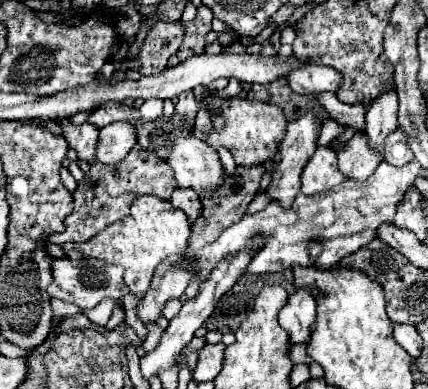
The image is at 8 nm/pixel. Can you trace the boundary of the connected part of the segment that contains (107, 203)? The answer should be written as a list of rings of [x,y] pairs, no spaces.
[[[140,146],[132,148],[130,154],[118,162],[116,166],[100,166],[98,162],[90,166],[90,172],[78,182],[78,188],[72,193],[74,209],[70,216],[66,216],[66,230],[62,234],[54,234],[50,242],[64,244],[64,242],[84,242],[110,226],[116,220],[122,220],[130,214],[130,206],[138,196],[150,194],[168,200],[176,190],[178,182],[172,174],[172,168],[160,160],[154,152],[142,150]]]

